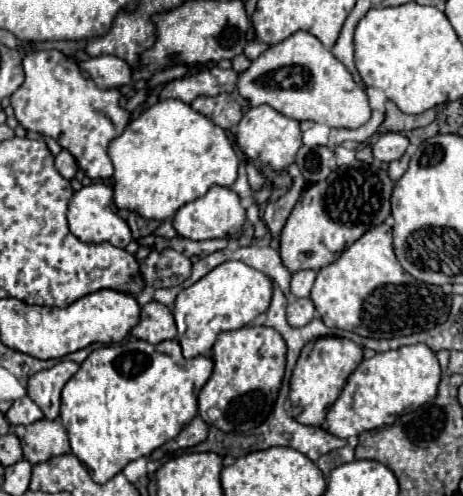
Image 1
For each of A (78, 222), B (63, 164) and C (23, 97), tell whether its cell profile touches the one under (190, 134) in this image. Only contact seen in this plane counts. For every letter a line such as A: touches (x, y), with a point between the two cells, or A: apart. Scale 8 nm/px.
A: touches (112, 195)
B: apart
C: touches (108, 152)

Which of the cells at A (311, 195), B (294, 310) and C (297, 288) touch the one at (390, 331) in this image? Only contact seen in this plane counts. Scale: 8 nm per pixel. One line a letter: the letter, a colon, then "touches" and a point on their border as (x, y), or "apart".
A: touches (352, 243)
B: touches (313, 304)
C: touches (312, 284)

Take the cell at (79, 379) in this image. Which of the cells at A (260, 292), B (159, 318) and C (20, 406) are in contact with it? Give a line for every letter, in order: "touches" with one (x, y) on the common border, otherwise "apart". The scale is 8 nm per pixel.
A: touches (184, 356)
B: touches (148, 341)
C: apart

